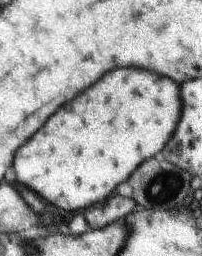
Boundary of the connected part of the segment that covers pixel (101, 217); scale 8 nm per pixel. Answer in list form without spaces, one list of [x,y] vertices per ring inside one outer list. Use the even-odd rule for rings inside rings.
[[[115,195],[98,205],[92,205],[85,210],[85,219],[90,229],[99,229],[116,221],[122,221],[134,212],[135,199]]]

